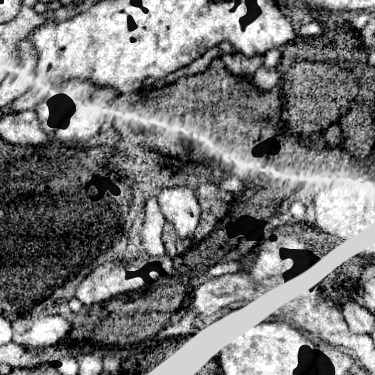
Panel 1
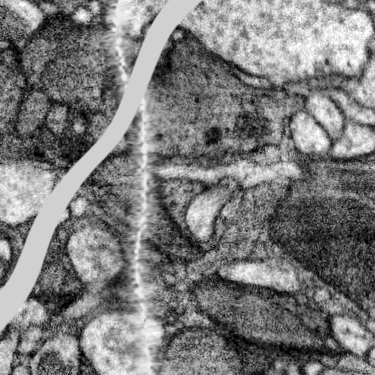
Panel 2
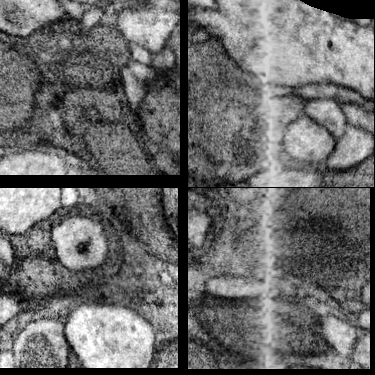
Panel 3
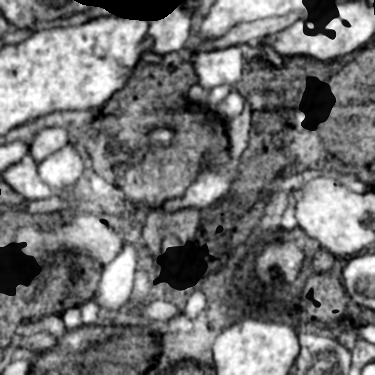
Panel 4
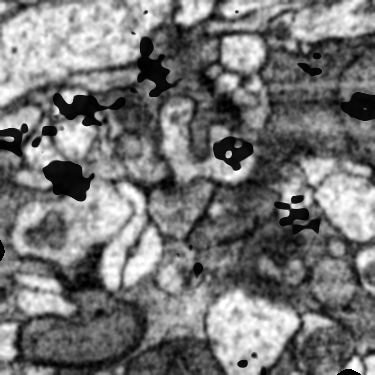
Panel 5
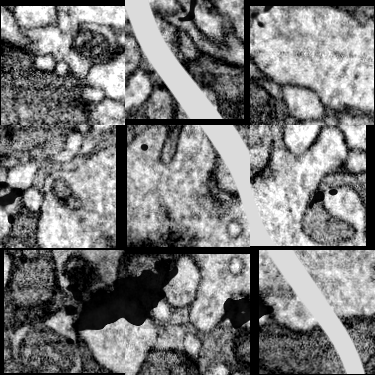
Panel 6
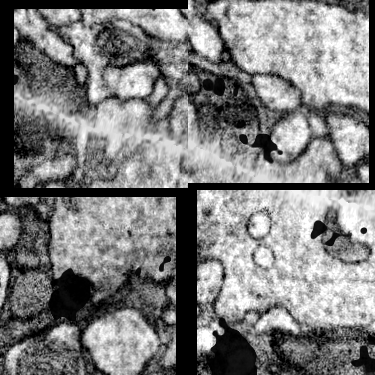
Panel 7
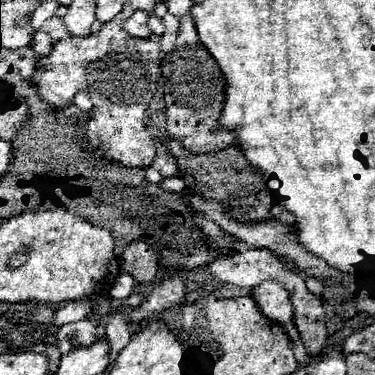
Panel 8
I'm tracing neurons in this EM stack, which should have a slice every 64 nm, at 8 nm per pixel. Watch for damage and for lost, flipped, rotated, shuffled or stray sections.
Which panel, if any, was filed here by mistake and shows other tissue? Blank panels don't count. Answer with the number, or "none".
8

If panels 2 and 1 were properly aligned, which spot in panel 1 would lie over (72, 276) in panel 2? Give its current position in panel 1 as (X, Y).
(321, 293)

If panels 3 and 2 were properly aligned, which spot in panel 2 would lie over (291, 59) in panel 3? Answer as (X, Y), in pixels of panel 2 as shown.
(285, 55)

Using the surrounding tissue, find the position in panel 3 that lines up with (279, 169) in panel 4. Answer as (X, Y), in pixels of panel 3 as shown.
(88, 139)

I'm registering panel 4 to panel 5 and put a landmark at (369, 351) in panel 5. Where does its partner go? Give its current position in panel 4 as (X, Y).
(365, 367)

